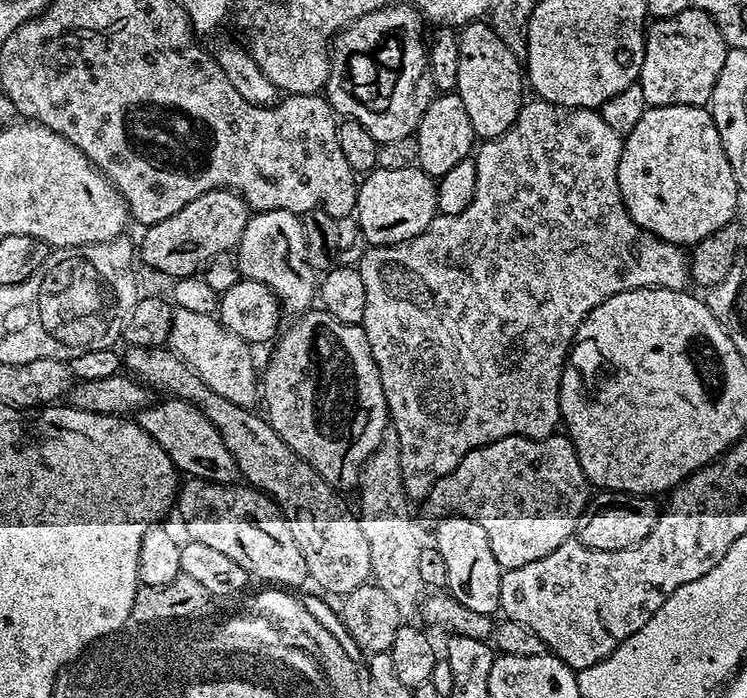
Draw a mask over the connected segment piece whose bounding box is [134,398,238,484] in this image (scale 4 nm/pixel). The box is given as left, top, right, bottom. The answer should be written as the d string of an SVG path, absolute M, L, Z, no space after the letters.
M161 400L164 400L161 404L149 403L148 407L135 413L134 419L140 428L156 439L156 445L176 463L185 477L210 480L213 484L233 483L238 476L236 463L230 450L226 450L226 442L222 442L222 434L218 434L214 422L210 422L200 408L184 400Z

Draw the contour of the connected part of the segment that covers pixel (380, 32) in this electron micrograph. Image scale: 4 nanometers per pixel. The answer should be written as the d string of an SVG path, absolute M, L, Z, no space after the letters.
M394 2L382 10L362 14L362 18L358 18L347 28L341 28L331 45L326 99L341 117L357 120L362 126L366 126L377 145L398 142L398 138L413 135L422 122L422 114L426 114L426 106L430 106L432 101L434 89L424 27L424 17L411 3Z

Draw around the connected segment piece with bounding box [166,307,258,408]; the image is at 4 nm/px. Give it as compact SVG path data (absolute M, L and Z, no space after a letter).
M177 307L172 314L172 328L168 331L167 347L178 358L185 360L198 378L222 394L226 402L252 408L258 400L258 364L252 361L253 349L236 334L230 334L212 314L194 314L194 310Z

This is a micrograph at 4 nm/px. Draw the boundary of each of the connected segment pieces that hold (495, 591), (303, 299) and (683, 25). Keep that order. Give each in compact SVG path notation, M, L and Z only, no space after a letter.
M445 516L437 519L435 524L434 547L438 554L442 554L442 558L446 558L447 591L458 602L462 602L466 610L475 610L477 614L487 616L499 613L504 572L498 558L494 558L494 550L490 550L490 538L486 530L465 516Z
M286 210L255 213L242 234L235 257L241 277L265 284L285 313L299 314L313 307L318 296L318 276L306 262L297 213Z
M691 8L673 16L653 19L646 28L638 81L642 94L646 94L646 102L654 108L675 104L707 105L728 50L728 43L722 38L718 26L702 10Z

